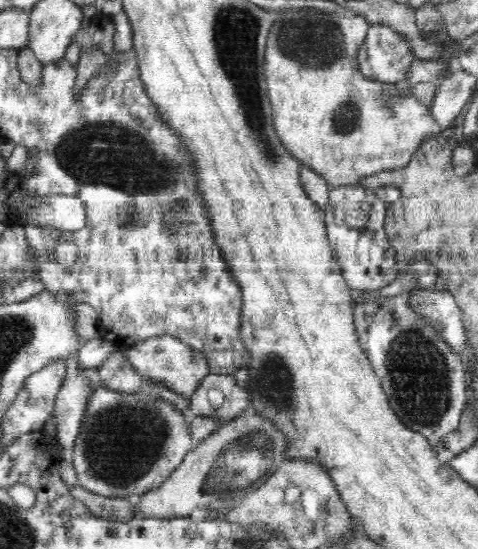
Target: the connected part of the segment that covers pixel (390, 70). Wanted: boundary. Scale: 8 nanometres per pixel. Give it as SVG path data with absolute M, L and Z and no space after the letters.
M373 24L368 29L367 37L358 51L358 66L367 79L381 83L397 83L406 79L409 67L416 61L416 53L411 50L409 42L387 25Z

